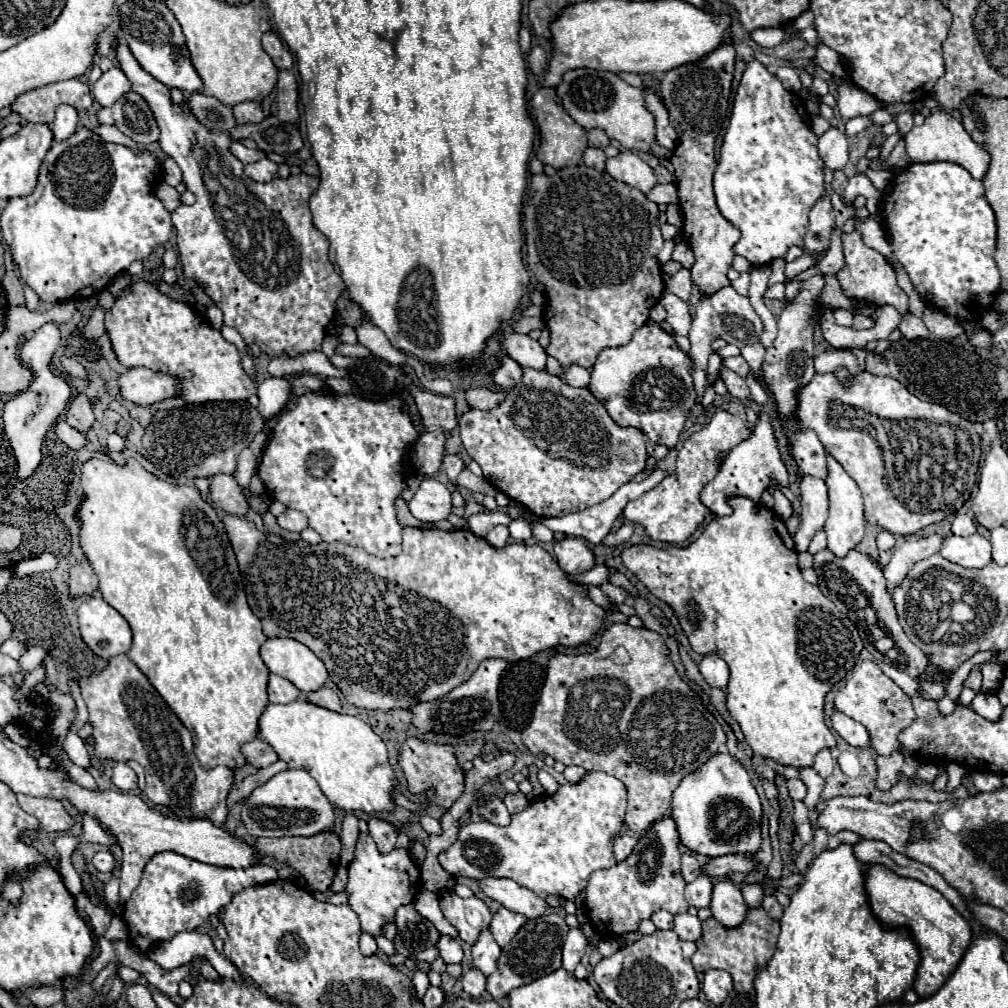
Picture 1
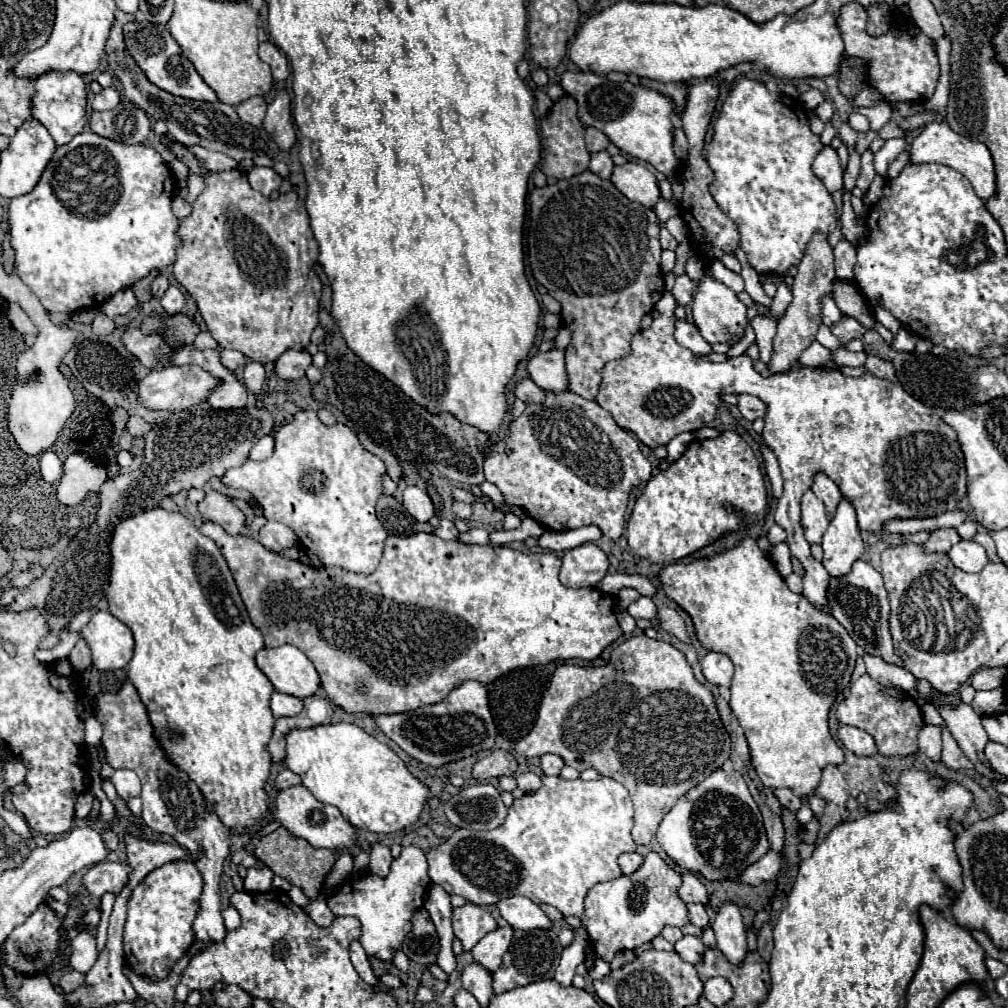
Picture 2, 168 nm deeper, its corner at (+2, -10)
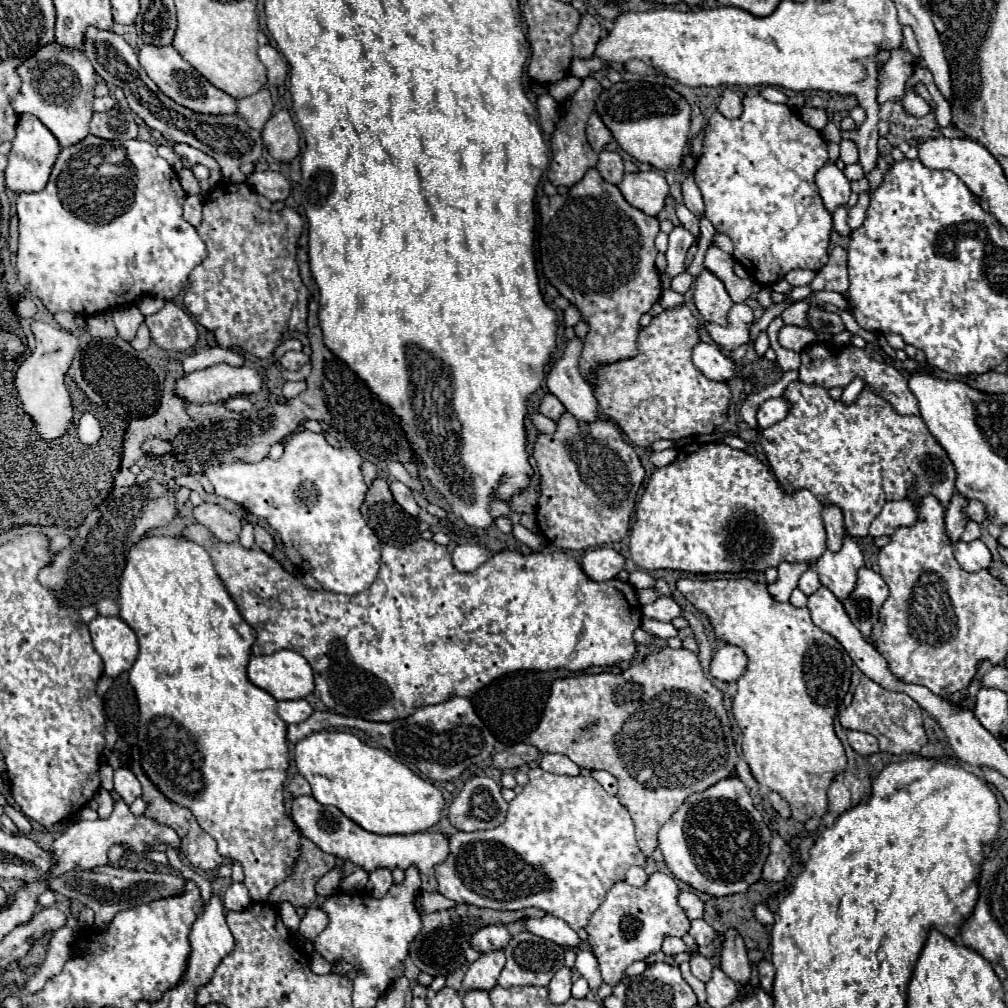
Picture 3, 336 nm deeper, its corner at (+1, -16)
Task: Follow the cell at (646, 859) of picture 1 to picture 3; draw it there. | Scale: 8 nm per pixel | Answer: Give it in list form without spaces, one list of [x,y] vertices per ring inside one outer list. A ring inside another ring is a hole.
[[[662,872],[650,874],[648,882],[640,888],[630,886],[628,882],[618,882],[608,890],[604,902],[586,924],[588,942],[598,958],[602,980],[606,984],[614,986],[624,976],[626,966],[658,952],[666,936],[682,938],[688,934],[690,920],[678,904],[678,892],[676,882]]]

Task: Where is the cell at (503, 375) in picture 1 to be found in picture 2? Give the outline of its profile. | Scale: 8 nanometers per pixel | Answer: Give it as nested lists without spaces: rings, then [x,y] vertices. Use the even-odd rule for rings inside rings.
[[[521,380],[517,386],[515,386],[515,396],[519,400],[523,400],[525,404],[543,404],[543,398],[545,398],[545,390],[539,388],[533,380]]]

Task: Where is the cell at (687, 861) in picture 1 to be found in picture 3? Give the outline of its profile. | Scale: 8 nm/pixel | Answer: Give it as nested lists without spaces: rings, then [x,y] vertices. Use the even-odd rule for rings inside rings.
[[[690,890],[680,892],[678,900],[680,900],[680,906],[682,906],[682,910],[686,912],[686,916],[688,916],[690,920],[702,918],[702,912],[704,912],[704,902],[702,902],[702,900],[700,900],[694,892],[690,892]]]

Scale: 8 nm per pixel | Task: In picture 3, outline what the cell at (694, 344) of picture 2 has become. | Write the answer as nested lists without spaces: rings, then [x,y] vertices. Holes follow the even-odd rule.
[[[698,342],[692,348],[692,362],[706,378],[716,382],[728,382],[736,376],[732,360],[726,354],[722,354],[720,348],[716,348],[716,344]]]

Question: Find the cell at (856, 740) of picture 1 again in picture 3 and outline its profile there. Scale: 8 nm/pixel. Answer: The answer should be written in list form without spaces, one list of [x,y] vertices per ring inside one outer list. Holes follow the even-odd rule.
[[[856,730],[848,732],[848,744],[862,756],[878,752],[878,740],[866,732],[856,732]]]

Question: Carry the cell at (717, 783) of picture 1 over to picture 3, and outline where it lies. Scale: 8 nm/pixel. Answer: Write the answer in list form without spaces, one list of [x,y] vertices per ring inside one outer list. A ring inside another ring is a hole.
[[[724,778],[714,786],[706,788],[704,792],[688,796],[658,832],[658,848],[662,850],[664,862],[670,872],[678,880],[690,884],[698,892],[706,892],[708,896],[728,896],[736,892],[746,892],[750,884],[758,882],[768,856],[770,840],[772,832],[764,824],[762,814],[754,808],[750,792],[740,778]]]

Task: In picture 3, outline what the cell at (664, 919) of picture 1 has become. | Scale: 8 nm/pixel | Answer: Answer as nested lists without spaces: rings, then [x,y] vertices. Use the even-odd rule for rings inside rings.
[[[668,936],[668,938],[664,940],[662,952],[664,952],[666,956],[674,956],[674,954],[678,954],[678,952],[688,952],[688,946],[684,944],[682,938],[670,938],[670,936]]]

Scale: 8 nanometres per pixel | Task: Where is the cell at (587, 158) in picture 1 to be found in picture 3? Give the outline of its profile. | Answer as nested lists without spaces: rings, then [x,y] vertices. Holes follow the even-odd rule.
[[[600,152],[600,160],[596,164],[596,170],[600,172],[600,176],[610,182],[610,184],[618,184],[624,176],[624,164],[618,152]]]

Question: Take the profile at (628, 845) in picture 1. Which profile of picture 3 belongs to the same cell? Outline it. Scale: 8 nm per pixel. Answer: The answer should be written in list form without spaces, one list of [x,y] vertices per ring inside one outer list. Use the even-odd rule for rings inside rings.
[[[630,866],[628,868],[628,872],[626,872],[626,882],[630,884],[630,886],[640,886],[640,884],[644,884],[648,880],[648,874],[644,872],[644,868],[640,868],[640,866]]]

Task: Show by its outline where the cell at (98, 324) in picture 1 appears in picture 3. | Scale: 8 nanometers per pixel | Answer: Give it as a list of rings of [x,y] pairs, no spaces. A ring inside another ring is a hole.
[[[100,312],[100,314],[88,316],[86,324],[88,324],[90,336],[94,336],[94,338],[114,338],[114,336],[118,336],[118,332],[112,324],[110,312]]]

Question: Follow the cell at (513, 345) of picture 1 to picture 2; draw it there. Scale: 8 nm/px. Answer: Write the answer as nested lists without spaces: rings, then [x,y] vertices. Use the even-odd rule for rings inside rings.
[[[549,350],[539,352],[527,362],[527,370],[531,380],[551,392],[567,390],[567,370],[565,370],[565,350]]]

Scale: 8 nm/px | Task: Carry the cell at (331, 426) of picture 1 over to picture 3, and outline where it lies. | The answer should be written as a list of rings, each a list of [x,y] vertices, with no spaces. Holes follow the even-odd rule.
[[[300,430],[284,442],[284,454],[278,460],[264,458],[256,466],[250,464],[220,464],[210,466],[204,474],[210,478],[214,492],[218,496],[230,498],[242,504],[248,512],[264,518],[280,536],[286,556],[302,570],[312,572],[312,576],[324,586],[324,590],[340,594],[358,594],[366,590],[378,576],[380,566],[380,540],[366,524],[360,514],[360,506],[366,500],[368,486],[362,476],[362,464],[366,458],[356,448],[334,448],[326,442],[322,434]]]

